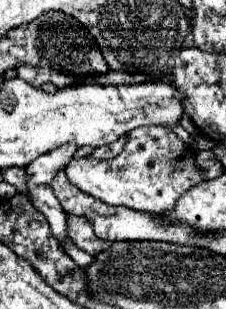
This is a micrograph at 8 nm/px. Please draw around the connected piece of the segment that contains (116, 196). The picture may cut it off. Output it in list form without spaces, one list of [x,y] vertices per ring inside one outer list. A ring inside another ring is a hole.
[[[159,125],[133,129],[123,153],[115,159],[97,161],[93,157],[83,157],[71,161],[65,167],[65,173],[75,187],[99,201],[157,215],[173,209],[175,201],[185,191],[205,181],[203,171],[195,161],[195,151],[191,151],[191,147],[185,145],[171,129]]]

